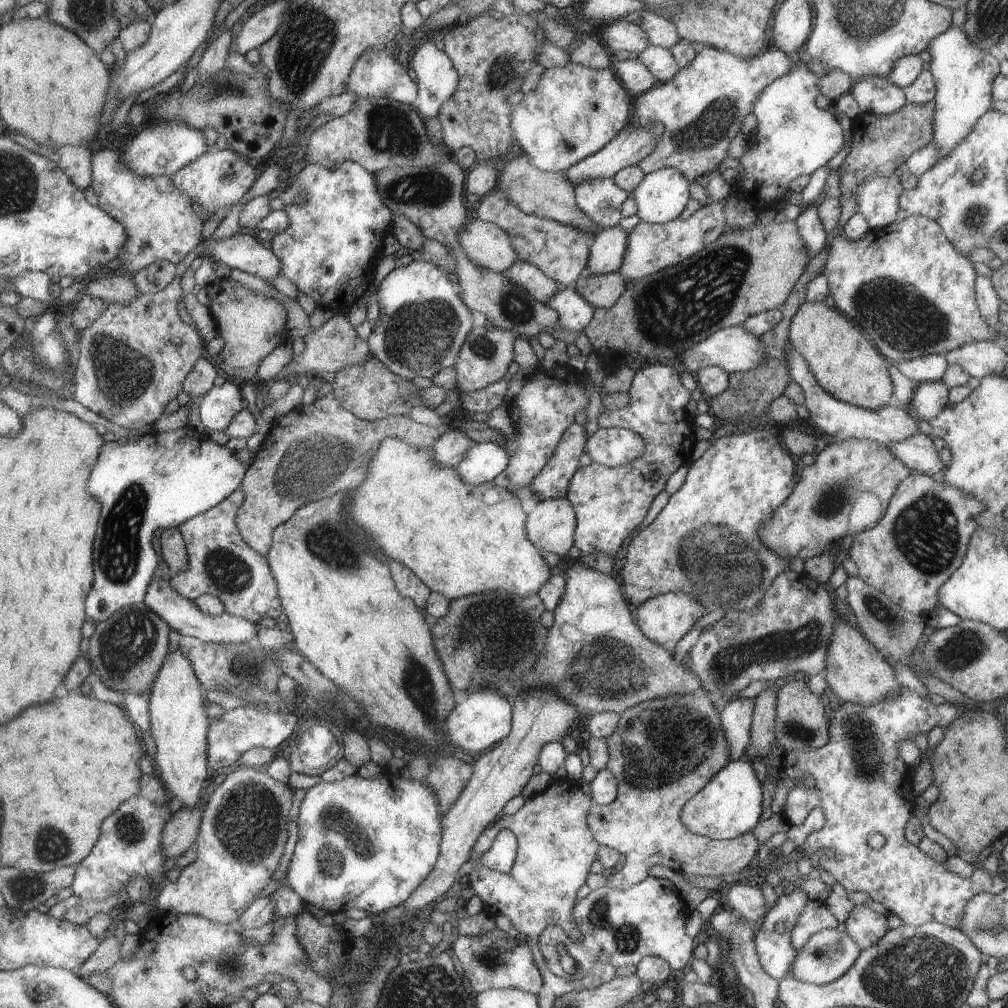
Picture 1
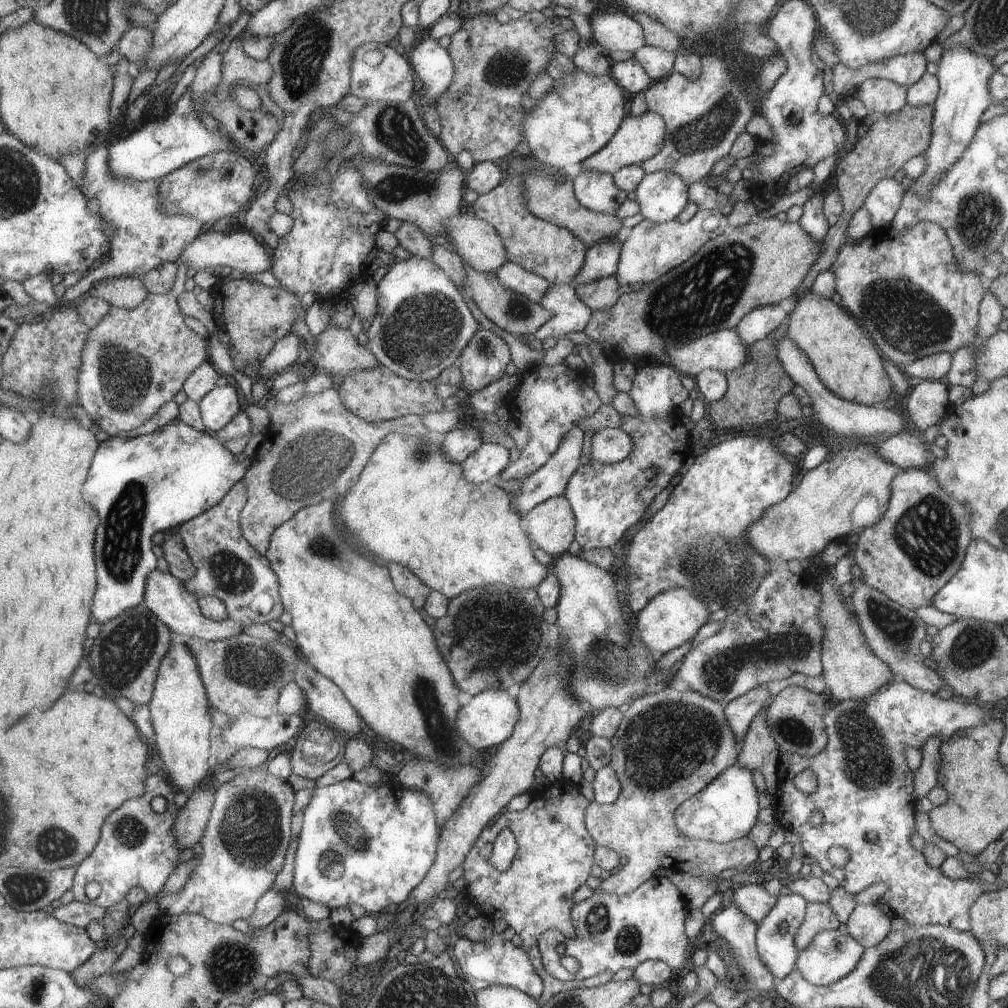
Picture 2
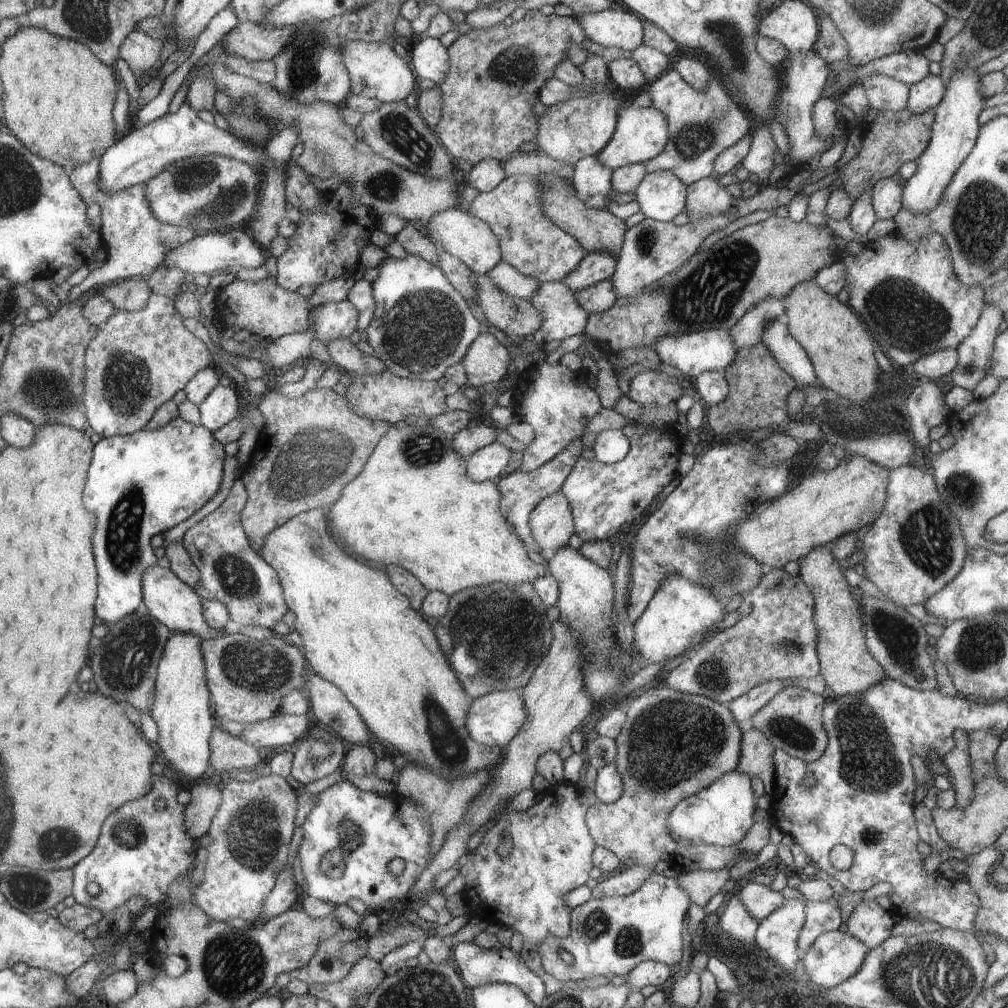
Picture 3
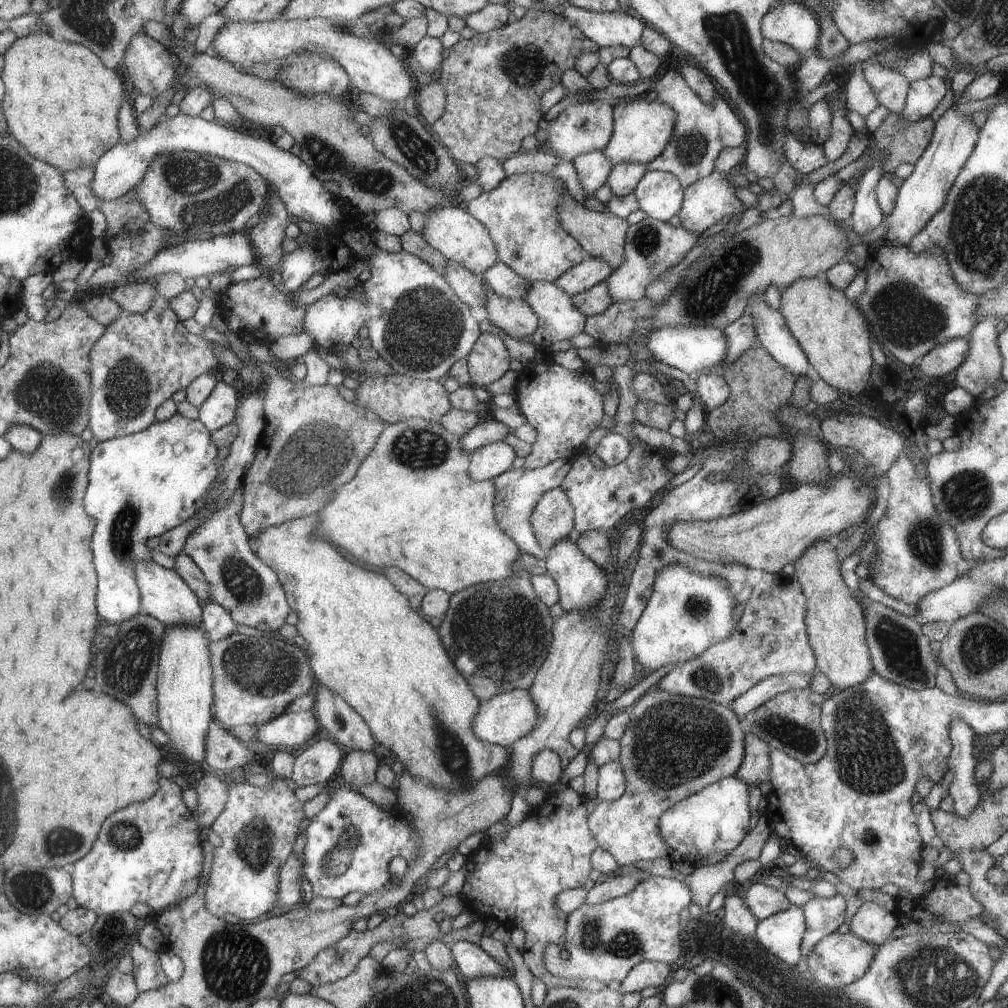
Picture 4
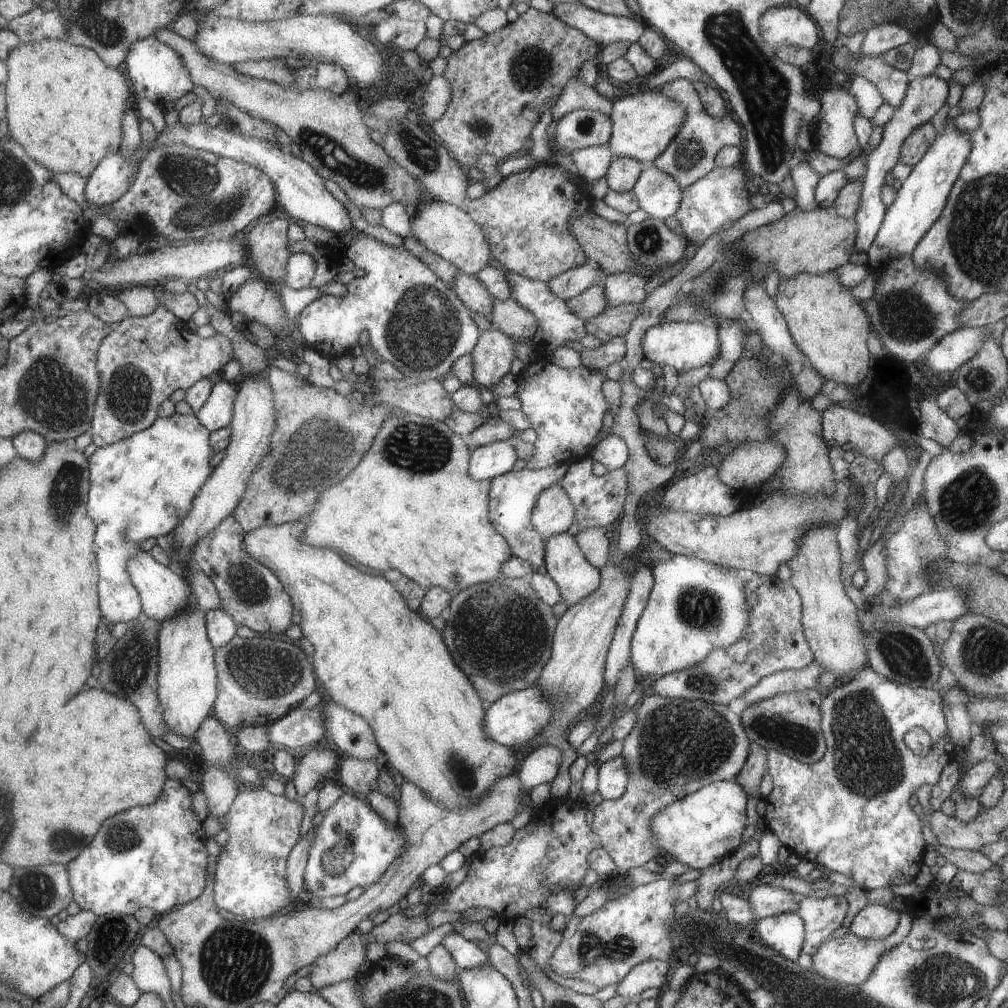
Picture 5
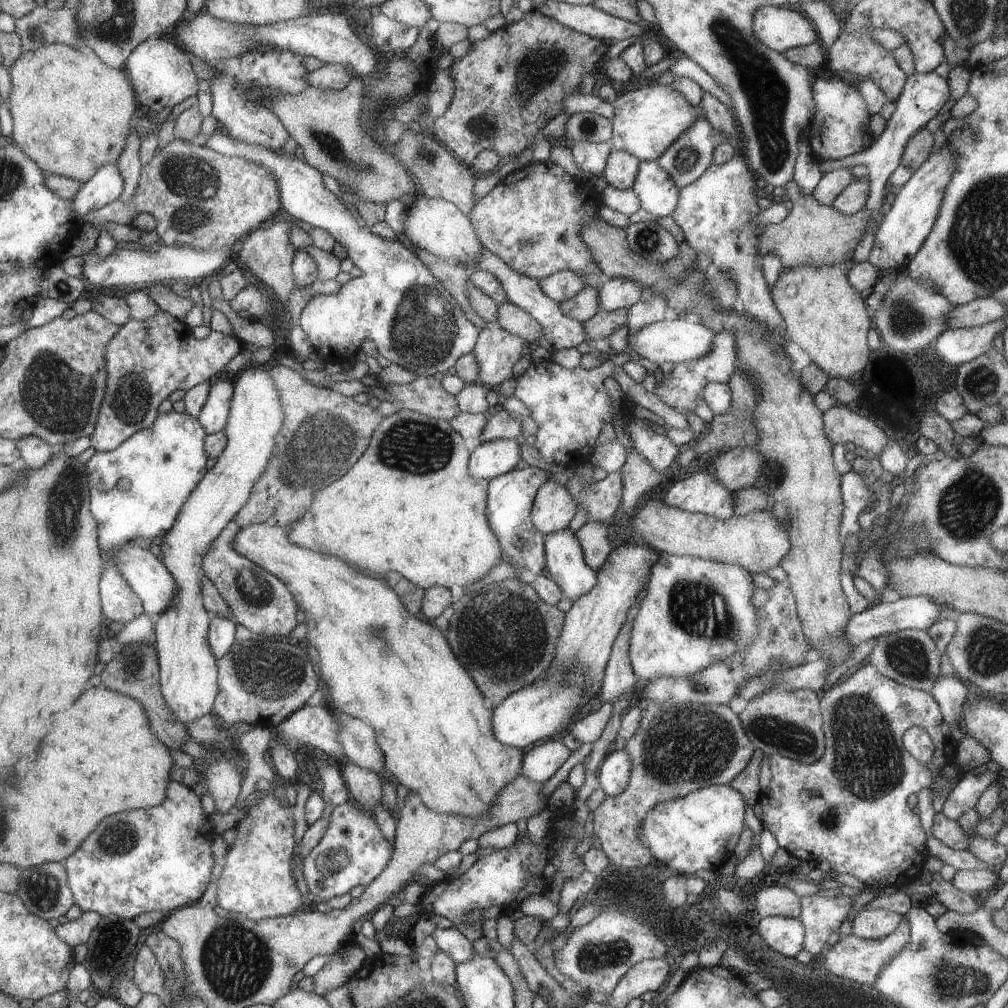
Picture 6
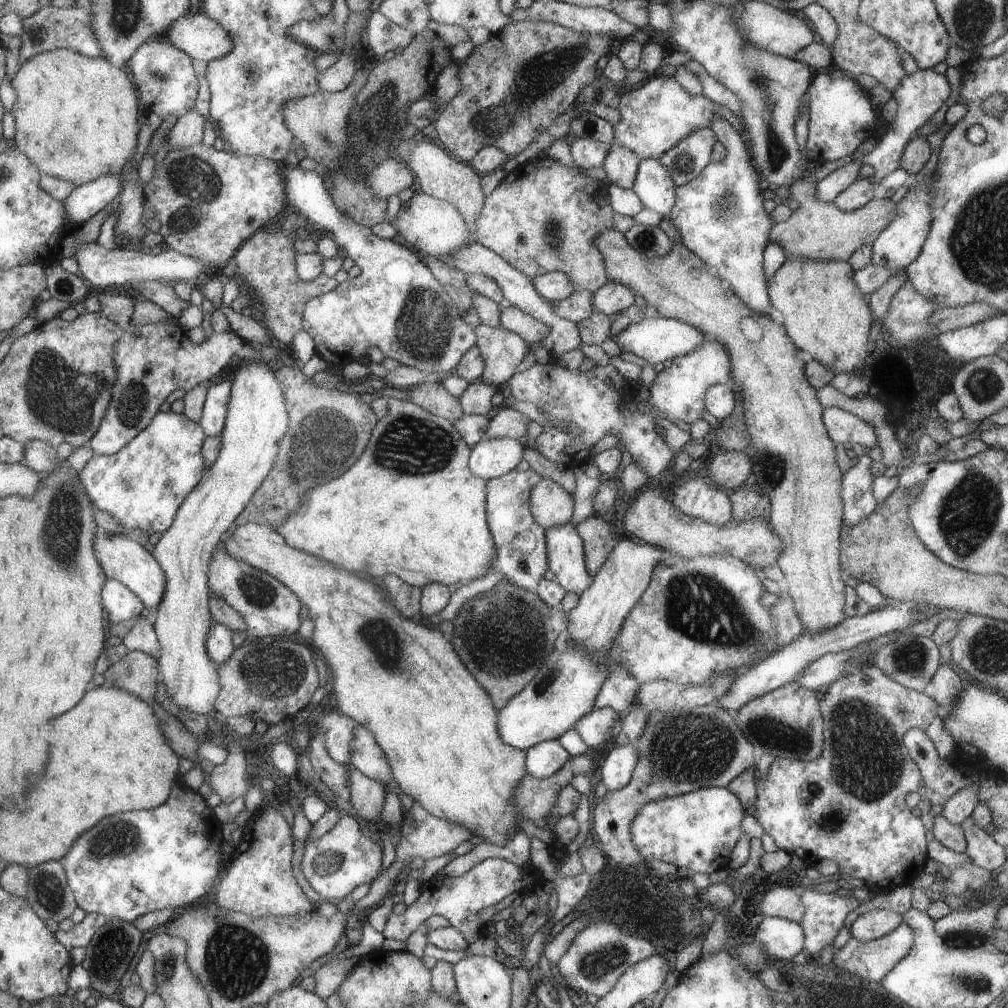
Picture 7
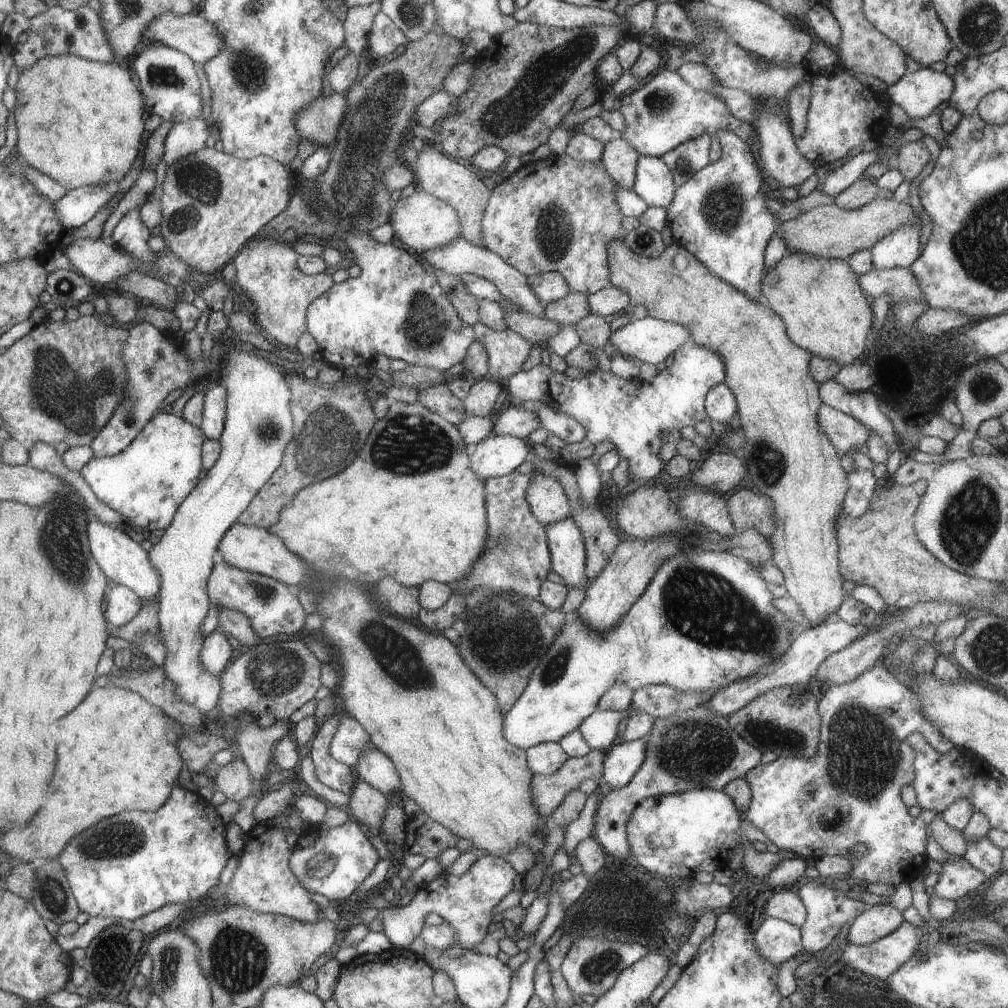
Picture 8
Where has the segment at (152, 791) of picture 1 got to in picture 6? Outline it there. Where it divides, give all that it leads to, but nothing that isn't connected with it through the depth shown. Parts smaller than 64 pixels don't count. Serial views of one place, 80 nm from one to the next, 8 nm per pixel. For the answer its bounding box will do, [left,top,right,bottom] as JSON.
[62,781,212,920]

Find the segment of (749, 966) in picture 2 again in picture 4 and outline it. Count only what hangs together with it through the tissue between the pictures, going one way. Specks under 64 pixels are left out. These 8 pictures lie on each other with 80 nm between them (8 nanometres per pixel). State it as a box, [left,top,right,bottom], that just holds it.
[723,896,758,938]

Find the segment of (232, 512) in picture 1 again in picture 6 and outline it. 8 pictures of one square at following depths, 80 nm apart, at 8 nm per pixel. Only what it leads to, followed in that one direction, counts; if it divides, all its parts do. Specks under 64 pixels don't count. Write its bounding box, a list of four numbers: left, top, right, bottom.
[204,519,299,638]

